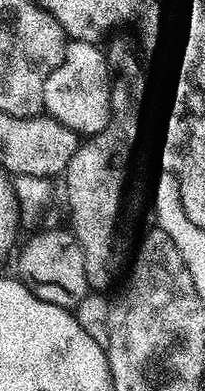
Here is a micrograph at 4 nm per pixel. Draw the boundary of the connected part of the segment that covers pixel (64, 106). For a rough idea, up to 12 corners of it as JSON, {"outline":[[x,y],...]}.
{"outline":[[69,41],[45,111],[82,136],[110,118],[110,73],[93,41]]}

